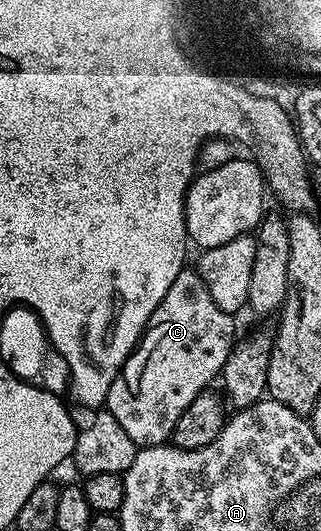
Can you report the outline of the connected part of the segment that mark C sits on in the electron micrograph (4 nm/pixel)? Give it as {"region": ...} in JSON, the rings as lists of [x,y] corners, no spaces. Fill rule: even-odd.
{"region":[[[185,269],[177,273],[177,281],[173,281],[173,285],[169,285],[169,293],[161,297],[161,305],[157,305],[151,315],[139,346],[127,358],[122,372],[115,378],[107,394],[106,414],[113,416],[117,425],[121,425],[121,429],[133,437],[136,448],[166,444],[173,433],[173,425],[177,425],[177,417],[181,417],[181,413],[185,413],[185,409],[189,409],[189,405],[193,405],[193,401],[212,386],[214,379],[216,382],[222,376],[225,361],[231,356],[237,342],[235,321],[217,305],[217,301],[213,301],[198,270]]]}

